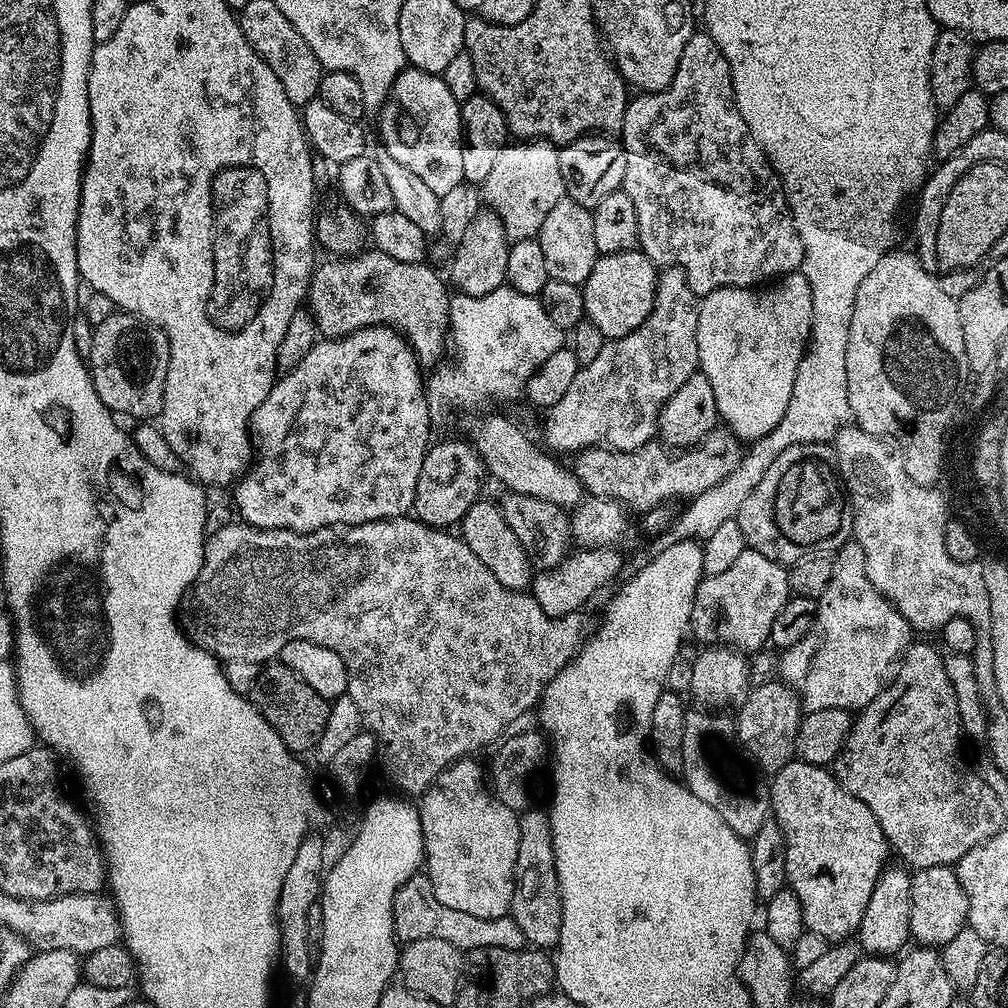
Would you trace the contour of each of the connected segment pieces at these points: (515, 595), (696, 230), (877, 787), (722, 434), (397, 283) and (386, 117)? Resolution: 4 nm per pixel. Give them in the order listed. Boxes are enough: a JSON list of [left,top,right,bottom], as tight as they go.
[[182,515,586,798],[622,31,804,298],[838,643,1006,869],[574,426,745,514],[306,250,450,365],[378,66,465,197]]

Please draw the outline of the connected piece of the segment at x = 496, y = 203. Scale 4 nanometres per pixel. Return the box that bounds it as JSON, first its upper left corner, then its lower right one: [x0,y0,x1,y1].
[482,140,565,241]

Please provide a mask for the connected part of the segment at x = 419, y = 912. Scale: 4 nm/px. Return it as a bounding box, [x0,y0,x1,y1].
[394,874,526,950]

